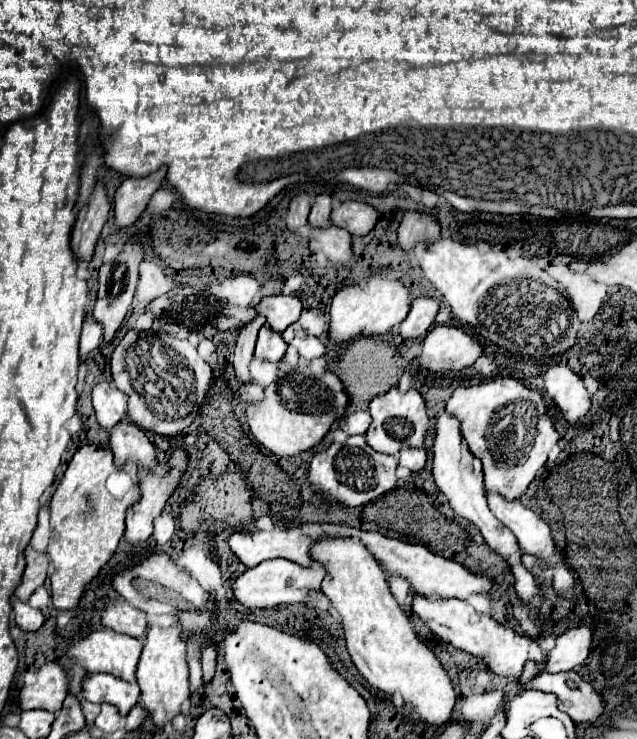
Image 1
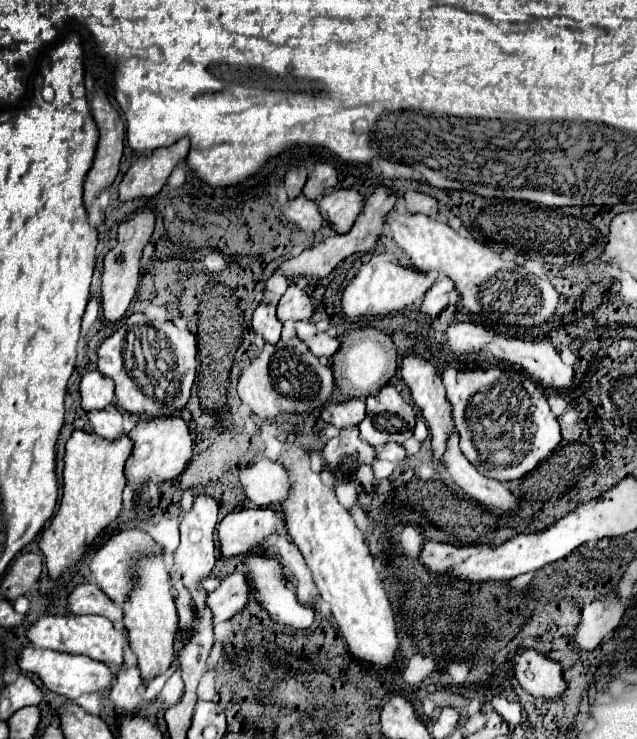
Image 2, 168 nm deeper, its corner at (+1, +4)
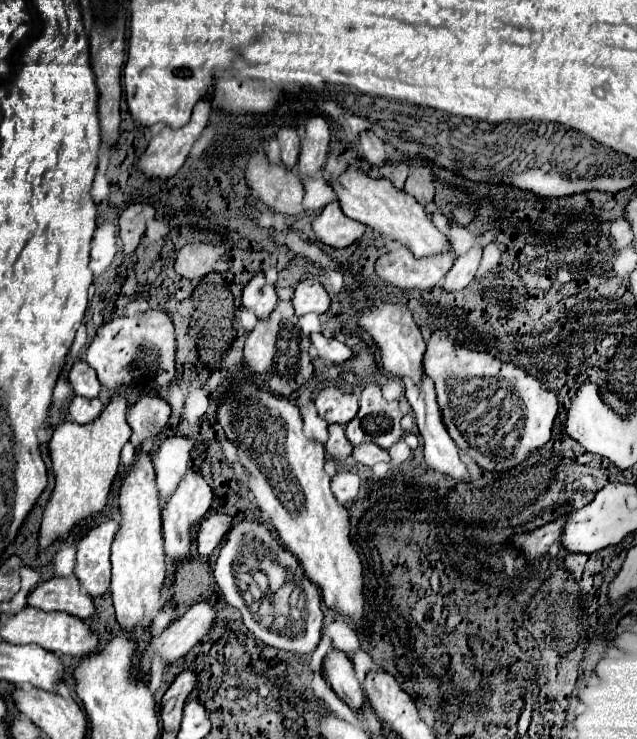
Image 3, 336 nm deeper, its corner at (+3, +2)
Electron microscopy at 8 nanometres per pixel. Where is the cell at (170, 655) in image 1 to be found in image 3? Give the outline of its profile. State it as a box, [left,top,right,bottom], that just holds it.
[111,449,165,629]

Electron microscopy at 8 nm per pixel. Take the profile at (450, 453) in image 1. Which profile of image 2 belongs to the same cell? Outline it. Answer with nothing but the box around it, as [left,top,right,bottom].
[401,355,455,469]

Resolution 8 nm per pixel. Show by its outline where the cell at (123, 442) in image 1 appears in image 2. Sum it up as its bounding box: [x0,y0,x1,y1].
[87,405,127,441]

